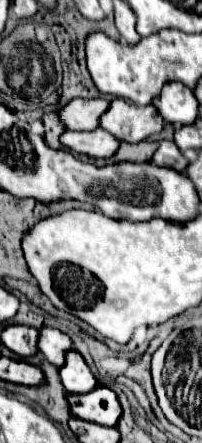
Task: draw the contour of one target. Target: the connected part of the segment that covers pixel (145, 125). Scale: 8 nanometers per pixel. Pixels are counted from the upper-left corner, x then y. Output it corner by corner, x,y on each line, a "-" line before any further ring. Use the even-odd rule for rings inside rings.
113,99
107,115
101,119
101,127
111,131
119,141
139,143
149,135
163,129
165,121
155,109
155,105
135,105
125,99

